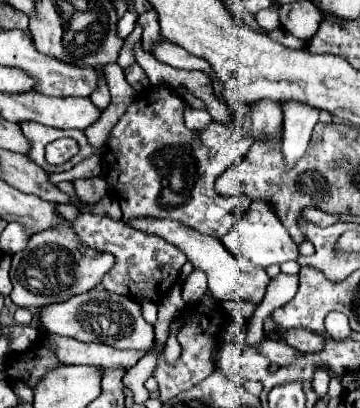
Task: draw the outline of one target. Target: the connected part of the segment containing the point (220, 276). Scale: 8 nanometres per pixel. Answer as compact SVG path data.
M133 220L133 222L129 222L129 226L149 232L149 234L157 234L157 236L169 240L173 246L181 248L185 252L185 256L193 262L195 268L201 268L203 272L207 272L209 290L213 292L213 296L217 300L257 300L257 302L263 300L265 288L269 284L267 272L263 268L255 268L253 264L249 264L249 260L243 260L243 258L227 252L217 238L201 236L197 230L191 230L175 220Z

